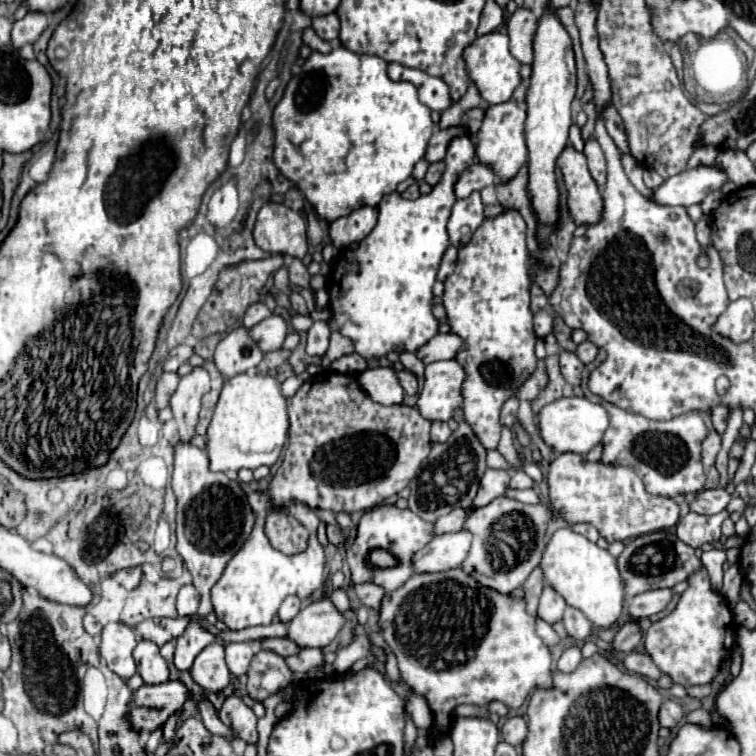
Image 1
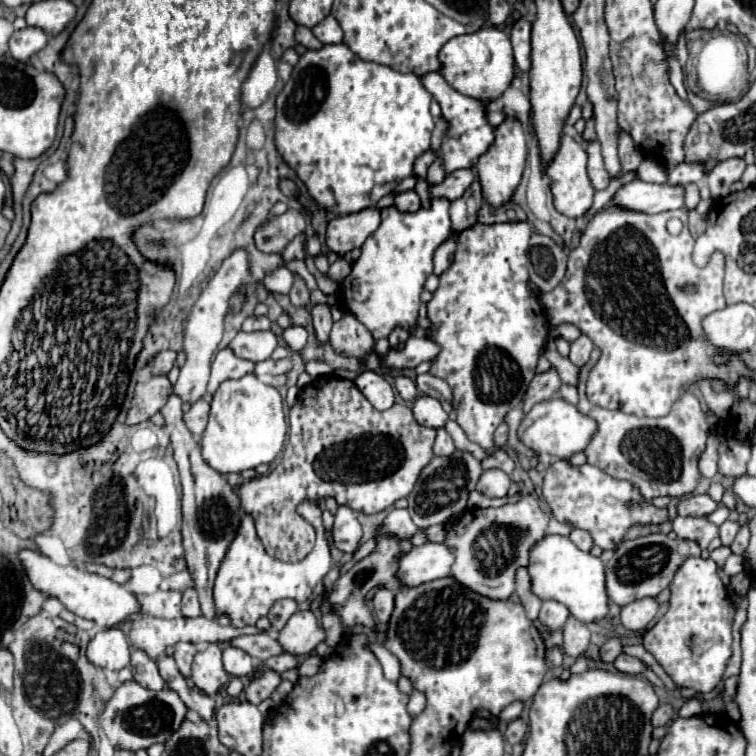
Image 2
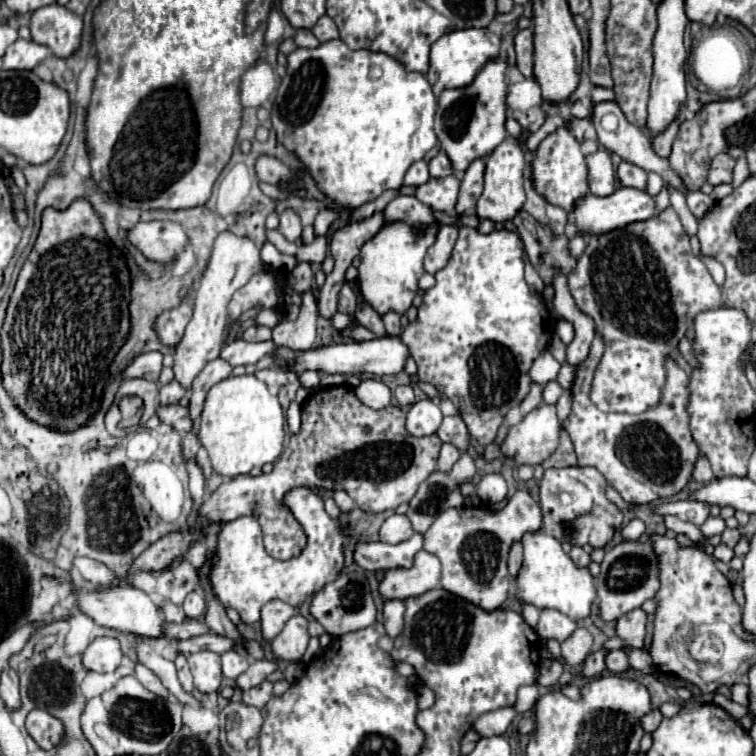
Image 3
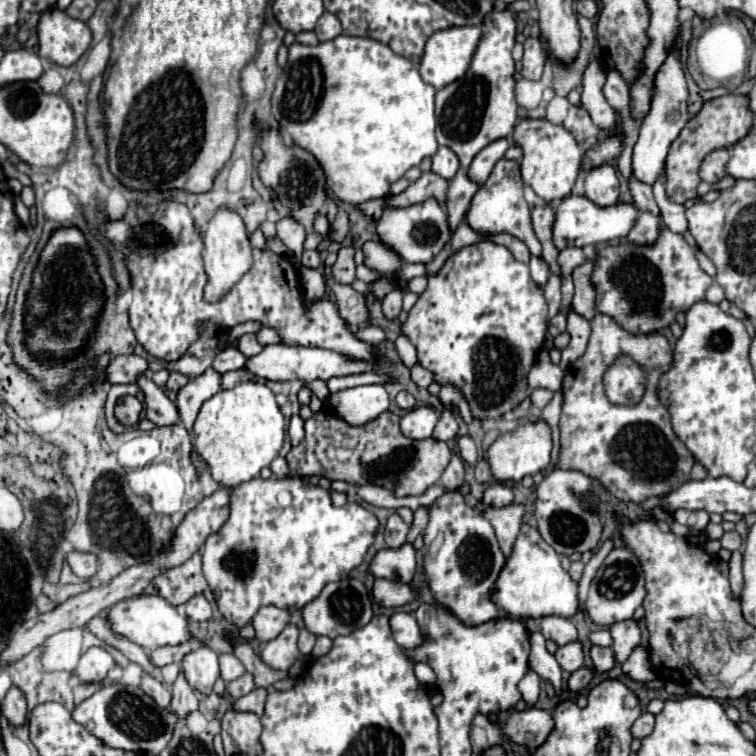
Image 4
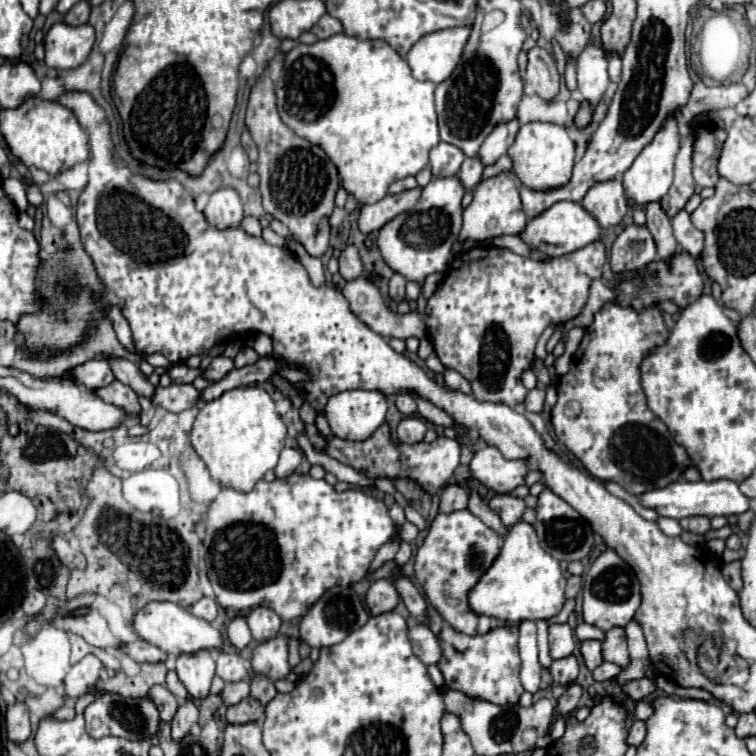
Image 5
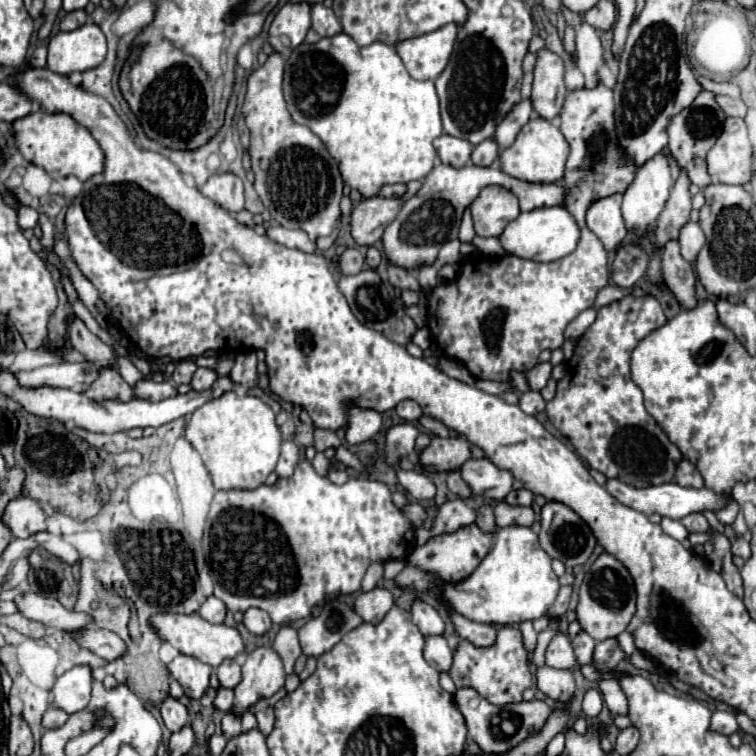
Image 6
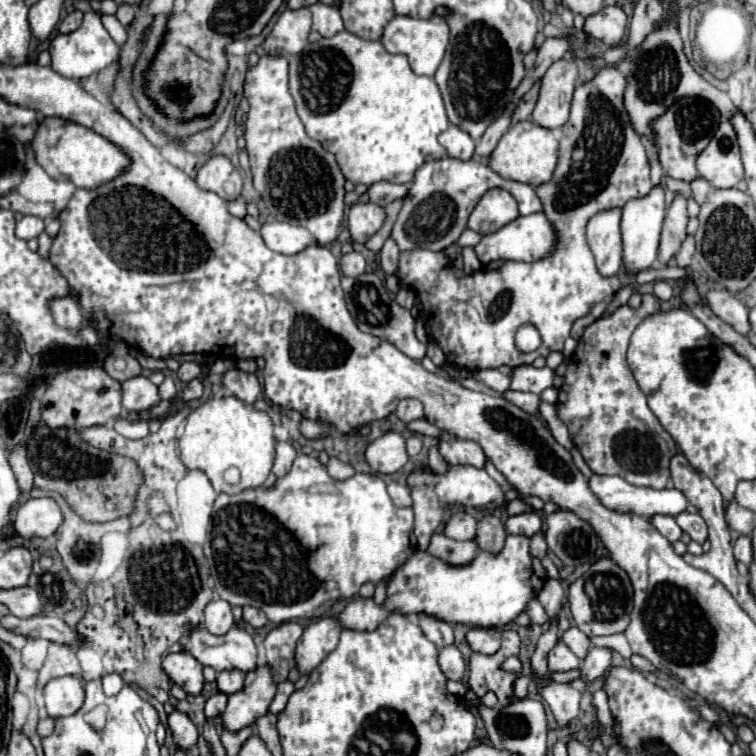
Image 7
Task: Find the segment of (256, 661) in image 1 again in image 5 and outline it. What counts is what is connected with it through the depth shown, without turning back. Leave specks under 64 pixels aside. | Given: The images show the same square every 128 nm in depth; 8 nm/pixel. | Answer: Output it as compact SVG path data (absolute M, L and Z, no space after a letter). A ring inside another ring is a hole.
M248 696L244 698L242 702L234 704L234 706L228 706L228 712L226 712L226 718L230 724L244 724L244 722L258 722L262 718L262 704Z

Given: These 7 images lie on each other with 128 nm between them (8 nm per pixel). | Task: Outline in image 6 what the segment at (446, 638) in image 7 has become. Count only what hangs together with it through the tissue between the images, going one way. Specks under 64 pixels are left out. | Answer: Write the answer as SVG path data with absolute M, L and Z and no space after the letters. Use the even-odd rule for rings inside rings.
M414 600L412 602L412 622L420 628L420 632L424 636L432 636L432 634L442 634L444 632L444 620L440 618L440 614L426 604L424 600Z

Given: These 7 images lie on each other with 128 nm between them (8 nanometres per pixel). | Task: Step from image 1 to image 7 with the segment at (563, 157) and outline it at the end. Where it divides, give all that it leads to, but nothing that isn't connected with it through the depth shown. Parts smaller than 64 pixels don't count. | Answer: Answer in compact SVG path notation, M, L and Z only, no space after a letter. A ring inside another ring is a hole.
M532 120L512 124L490 156L490 168L498 172L502 178L524 182L534 188L552 180L556 162L558 162L558 140L554 138L554 132L550 128L540 128L538 124L532 124Z

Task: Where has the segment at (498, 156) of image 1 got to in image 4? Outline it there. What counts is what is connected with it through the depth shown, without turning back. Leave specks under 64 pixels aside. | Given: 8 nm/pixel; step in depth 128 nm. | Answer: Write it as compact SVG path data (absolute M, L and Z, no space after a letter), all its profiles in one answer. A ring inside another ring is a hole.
M506 158L498 160L492 174L486 180L486 184L474 194L472 206L466 216L466 224L476 232L490 232L490 234L508 232L508 234L520 238L530 248L532 256L542 256L540 242L536 240L536 234L532 230L530 206L524 200L522 188L524 188L524 184L520 178L520 164L516 160L506 160ZM556 278L556 282L554 282L554 280L550 280L550 282L544 286L544 296L546 296L548 308L550 308L550 318L552 318L552 316L556 316L556 312L558 312L558 308L560 308L560 300L562 300L560 284L558 284L558 282L560 282L560 280Z

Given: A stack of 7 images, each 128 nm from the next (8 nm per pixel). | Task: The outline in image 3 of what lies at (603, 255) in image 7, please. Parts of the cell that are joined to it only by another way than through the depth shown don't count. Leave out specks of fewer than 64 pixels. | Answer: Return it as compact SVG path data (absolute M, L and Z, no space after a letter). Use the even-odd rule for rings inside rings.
M596 150L586 156L588 162L588 184L594 196L608 196L616 190L616 172L612 168L610 154Z

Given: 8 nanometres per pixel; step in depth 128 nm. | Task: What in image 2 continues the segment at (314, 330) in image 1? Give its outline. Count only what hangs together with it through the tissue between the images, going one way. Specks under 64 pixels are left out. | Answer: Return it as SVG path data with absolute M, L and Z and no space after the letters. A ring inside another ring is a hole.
M318 304L312 308L312 320L314 320L314 330L316 330L316 342L318 346L326 346L328 344L328 334L332 328L332 316L330 316L330 308L324 304Z

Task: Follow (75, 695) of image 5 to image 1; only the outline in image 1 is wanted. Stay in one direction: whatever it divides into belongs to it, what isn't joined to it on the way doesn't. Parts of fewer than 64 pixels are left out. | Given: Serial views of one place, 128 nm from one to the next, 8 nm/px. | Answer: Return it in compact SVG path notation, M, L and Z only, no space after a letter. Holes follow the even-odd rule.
M110 622L102 630L100 656L106 660L112 672L120 678L130 678L136 672L132 650L138 644L134 628L124 622Z

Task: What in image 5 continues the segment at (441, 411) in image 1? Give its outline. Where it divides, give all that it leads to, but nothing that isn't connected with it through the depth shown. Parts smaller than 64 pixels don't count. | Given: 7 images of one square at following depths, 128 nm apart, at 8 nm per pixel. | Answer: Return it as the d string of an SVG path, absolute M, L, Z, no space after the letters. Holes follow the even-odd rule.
M408 416L404 418L400 424L398 424L398 440L400 442L406 442L406 444L416 444L416 442L422 442L424 440L424 434L428 430L428 424L424 418L420 416Z

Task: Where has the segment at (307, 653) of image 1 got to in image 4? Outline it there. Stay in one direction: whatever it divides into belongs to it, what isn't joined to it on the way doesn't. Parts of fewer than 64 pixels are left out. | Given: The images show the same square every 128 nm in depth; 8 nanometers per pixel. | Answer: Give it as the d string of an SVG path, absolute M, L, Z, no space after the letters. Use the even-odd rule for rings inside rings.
M246 672L244 676L232 680L232 682L226 686L226 690L228 690L228 694L230 694L232 698L240 698L240 696L244 696L244 694L248 694L248 692L254 690L254 680L252 680L252 676Z

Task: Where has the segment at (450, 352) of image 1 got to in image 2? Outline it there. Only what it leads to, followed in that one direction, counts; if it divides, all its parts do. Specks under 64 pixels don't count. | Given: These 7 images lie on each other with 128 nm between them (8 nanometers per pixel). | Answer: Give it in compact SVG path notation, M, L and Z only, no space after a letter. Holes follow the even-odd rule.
M410 336L402 350L390 350L390 354L382 358L382 362L388 368L400 372L404 368L416 368L420 362L434 360L438 352L440 352L440 346L434 340Z

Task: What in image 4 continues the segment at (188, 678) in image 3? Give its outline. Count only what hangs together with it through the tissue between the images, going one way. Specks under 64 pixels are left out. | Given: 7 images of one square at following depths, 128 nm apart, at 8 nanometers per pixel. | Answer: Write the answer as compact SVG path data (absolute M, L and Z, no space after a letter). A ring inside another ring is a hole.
M182 672L178 674L178 678L172 684L172 704L170 704L170 710L174 714L178 714L182 720L190 712L198 710L198 694L196 694L196 690L190 688L190 684L186 682Z

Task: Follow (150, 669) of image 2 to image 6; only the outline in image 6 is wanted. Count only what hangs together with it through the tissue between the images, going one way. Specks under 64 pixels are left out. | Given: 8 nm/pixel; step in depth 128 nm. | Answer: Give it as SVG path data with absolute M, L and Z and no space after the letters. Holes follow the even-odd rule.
M166 696L160 704L160 714L162 714L162 720L166 724L166 728L170 732L178 732L182 726L186 726L190 722L190 716L188 716L188 710L184 704L180 704L176 698L172 696Z

